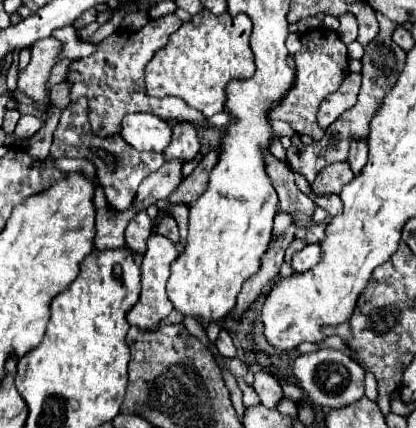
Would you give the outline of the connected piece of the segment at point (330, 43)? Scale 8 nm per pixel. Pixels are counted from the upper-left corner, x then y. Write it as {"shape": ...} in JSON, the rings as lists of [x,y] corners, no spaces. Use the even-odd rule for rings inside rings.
{"shape":[[[327,27],[307,31],[305,35],[301,35],[301,51],[295,55],[295,71],[297,71],[295,87],[277,107],[273,107],[269,117],[287,121],[299,135],[311,135],[317,141],[321,139],[321,135],[325,135],[325,131],[319,129],[317,125],[317,109],[329,93],[339,89],[341,81],[349,73],[347,47],[339,39],[339,35]]]}

